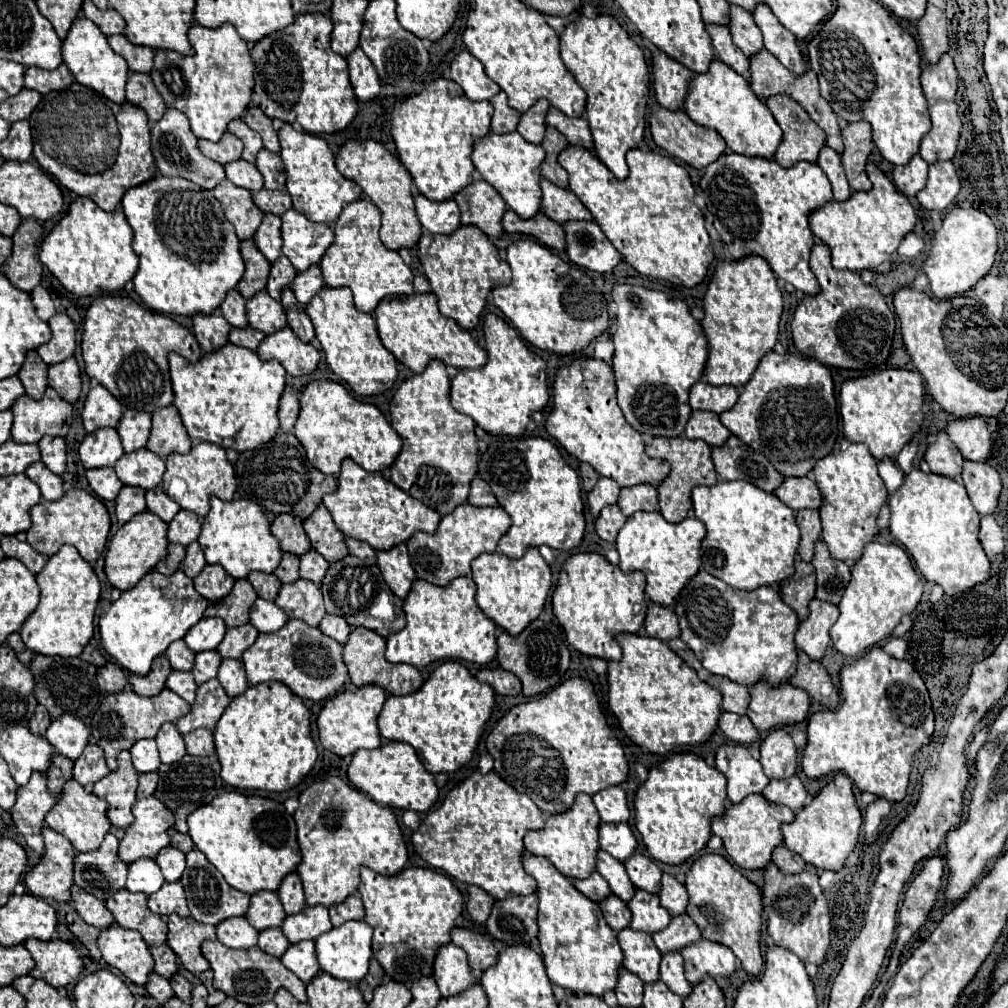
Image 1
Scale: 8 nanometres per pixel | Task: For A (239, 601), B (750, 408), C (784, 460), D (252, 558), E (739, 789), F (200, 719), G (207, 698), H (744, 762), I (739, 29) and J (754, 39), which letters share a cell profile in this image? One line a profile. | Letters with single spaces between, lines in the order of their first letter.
A
B C
D
E H
F G
I J

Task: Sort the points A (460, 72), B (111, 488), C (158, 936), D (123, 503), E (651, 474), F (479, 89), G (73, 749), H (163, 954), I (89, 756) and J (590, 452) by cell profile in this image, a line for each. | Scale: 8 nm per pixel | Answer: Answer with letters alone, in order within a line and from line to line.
A F
B
C
D
E J
G
H
I

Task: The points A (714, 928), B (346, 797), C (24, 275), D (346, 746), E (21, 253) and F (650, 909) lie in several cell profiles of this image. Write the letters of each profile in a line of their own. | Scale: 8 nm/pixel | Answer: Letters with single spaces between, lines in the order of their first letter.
A
B
C E
D
F

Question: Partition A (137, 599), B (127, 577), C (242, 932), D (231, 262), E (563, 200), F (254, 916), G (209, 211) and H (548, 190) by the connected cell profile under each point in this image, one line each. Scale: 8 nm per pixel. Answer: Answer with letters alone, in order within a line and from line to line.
A
B
C
D G
E H
F

